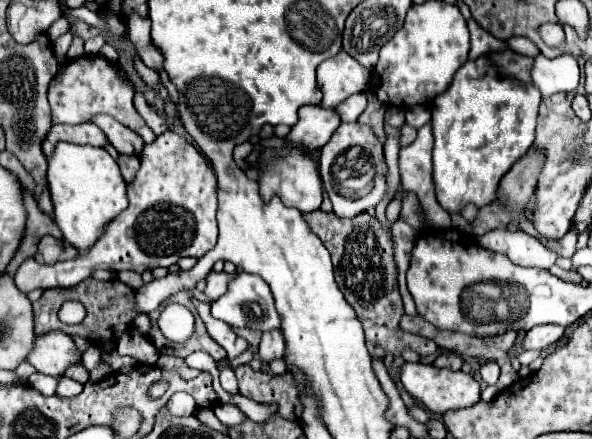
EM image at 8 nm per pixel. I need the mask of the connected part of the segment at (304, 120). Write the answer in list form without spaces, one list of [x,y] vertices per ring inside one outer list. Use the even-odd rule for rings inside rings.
[[[301,106],[299,108],[299,122],[291,128],[291,132],[285,136],[287,146],[279,150],[263,150],[261,162],[259,162],[259,194],[265,202],[269,202],[273,196],[279,196],[285,206],[293,206],[299,212],[313,212],[323,202],[323,184],[317,170],[317,164],[313,162],[311,154],[317,152],[337,130],[341,120],[337,118],[335,110],[327,110],[321,106]]]

